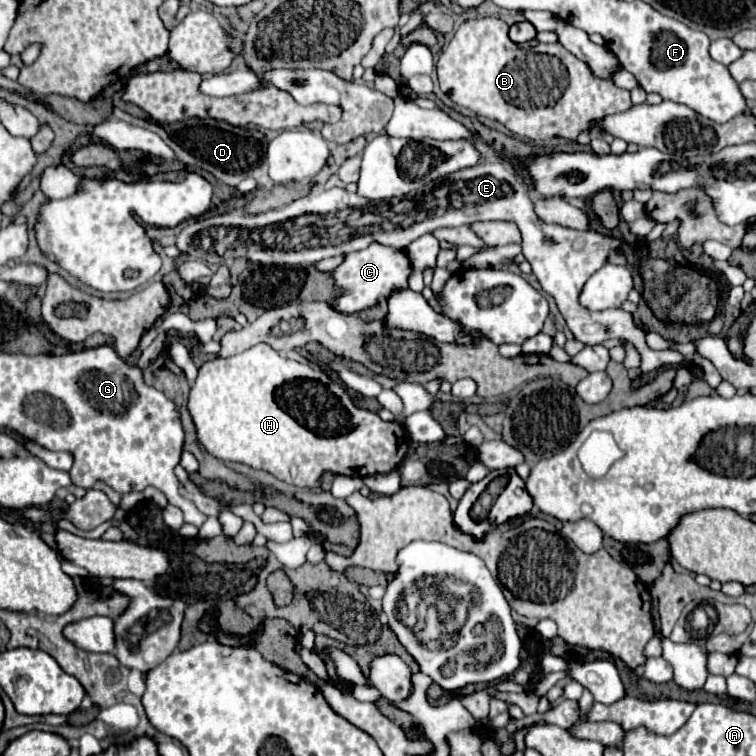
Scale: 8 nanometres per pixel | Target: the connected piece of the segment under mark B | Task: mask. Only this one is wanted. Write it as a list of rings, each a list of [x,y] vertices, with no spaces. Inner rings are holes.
[[[474,18],[460,24],[454,38],[448,46],[444,46],[438,58],[438,80],[444,94],[450,96],[452,102],[472,110],[478,116],[486,116],[504,124],[510,132],[530,138],[530,140],[548,140],[552,136],[560,136],[566,140],[574,140],[592,120],[600,120],[600,116],[624,112],[632,106],[630,92],[616,88],[610,80],[594,78],[588,72],[588,66],[582,60],[576,60],[568,50],[556,44],[540,44],[536,40],[526,44],[516,44],[508,38],[508,24],[500,18]]]

